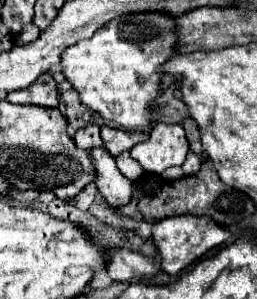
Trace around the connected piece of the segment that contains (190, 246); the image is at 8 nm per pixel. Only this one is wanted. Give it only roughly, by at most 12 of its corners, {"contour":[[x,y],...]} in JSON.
{"contour":[[210,217],[152,225],[162,271],[180,273],[230,233]]}

